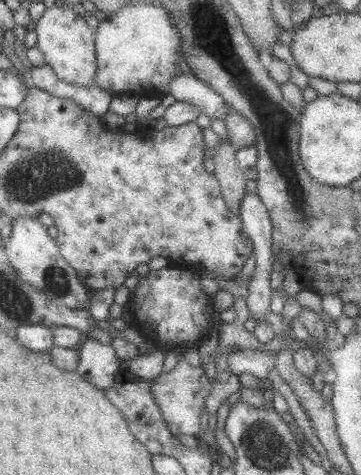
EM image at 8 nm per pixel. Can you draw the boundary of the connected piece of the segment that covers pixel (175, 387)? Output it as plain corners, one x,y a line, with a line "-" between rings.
182,353
172,370
162,372
150,384
150,392
154,395
154,401
158,403
169,430
177,437
180,434
196,435
202,431
202,422
200,422
200,417
202,416
201,408
204,406
206,397
211,390
211,379
206,377
200,366
194,367
190,365
184,359

